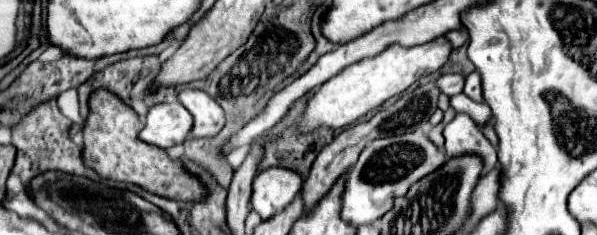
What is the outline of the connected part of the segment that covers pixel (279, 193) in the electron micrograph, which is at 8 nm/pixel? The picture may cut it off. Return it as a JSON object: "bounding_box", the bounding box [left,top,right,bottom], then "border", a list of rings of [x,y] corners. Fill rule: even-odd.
{"bounding_box":[252,167,302,219],"border":[[[268,167],[260,171],[254,179],[254,193],[252,193],[252,209],[268,219],[278,211],[286,209],[292,199],[302,189],[300,173],[286,169],[286,167]]]}

